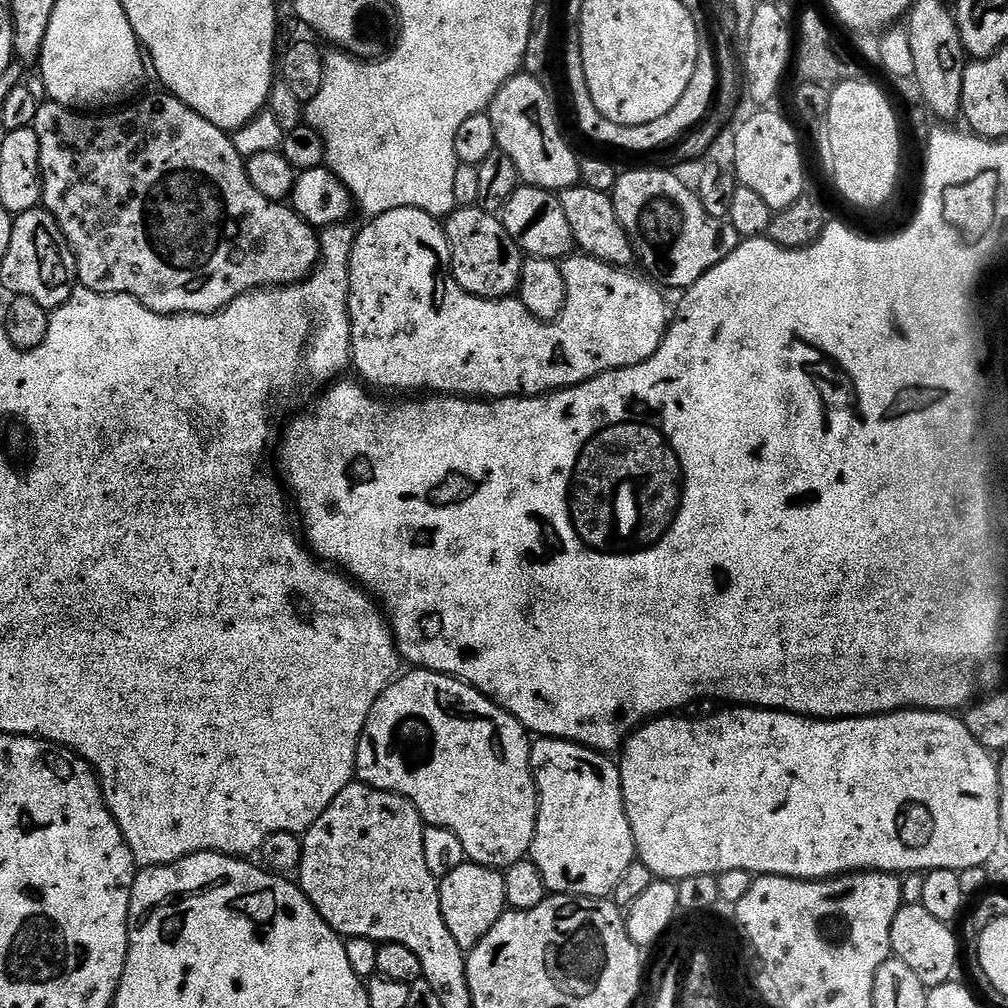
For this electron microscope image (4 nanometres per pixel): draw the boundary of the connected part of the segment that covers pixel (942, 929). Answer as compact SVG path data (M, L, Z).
M901 907L886 941L891 959L896 959L900 963L897 965L925 990L949 983L956 968L956 940L952 937L952 930L949 925L930 919L919 907Z

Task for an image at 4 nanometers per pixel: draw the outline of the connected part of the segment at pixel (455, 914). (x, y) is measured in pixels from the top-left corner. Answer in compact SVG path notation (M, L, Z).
M471 862L457 863L451 872L447 872L439 881L439 902L441 917L444 919L445 928L448 931L451 943L460 950L470 950L482 937L498 922L498 918L506 911L506 899L504 893L504 877L499 871L490 868L479 868Z

